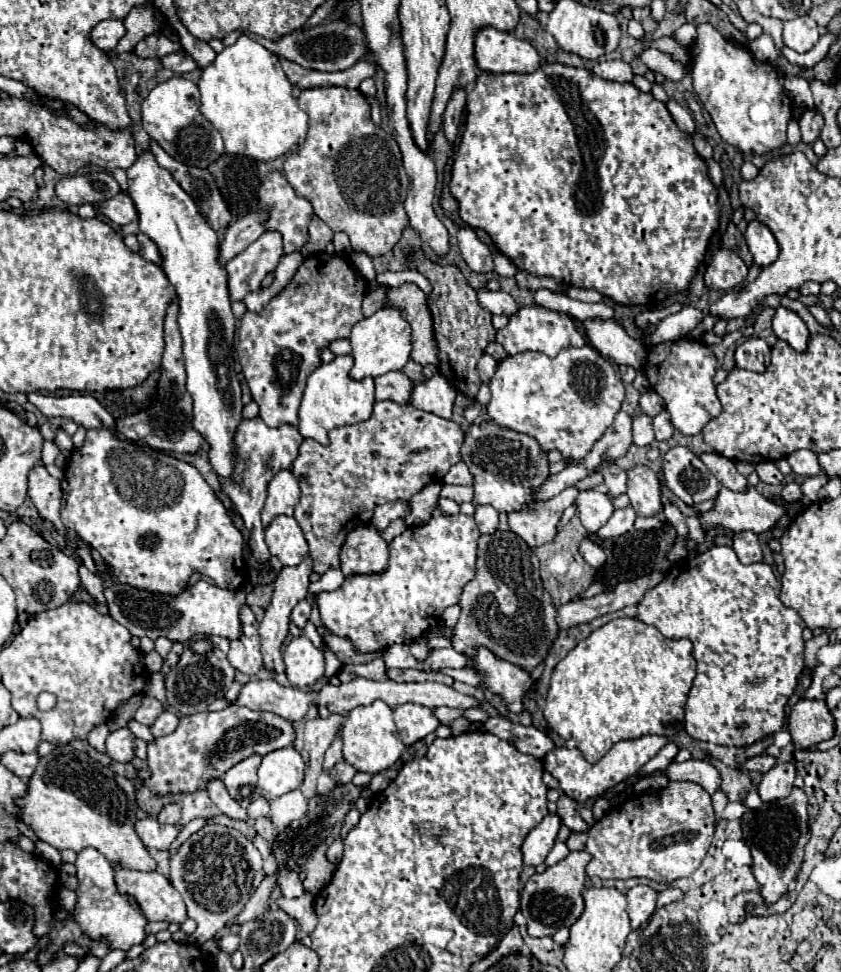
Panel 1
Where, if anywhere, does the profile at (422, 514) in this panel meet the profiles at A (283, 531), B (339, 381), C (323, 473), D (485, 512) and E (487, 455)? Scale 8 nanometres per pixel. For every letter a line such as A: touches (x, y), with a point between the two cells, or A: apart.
A: apart
B: apart
C: touches (422, 488)
D: apart
E: apart

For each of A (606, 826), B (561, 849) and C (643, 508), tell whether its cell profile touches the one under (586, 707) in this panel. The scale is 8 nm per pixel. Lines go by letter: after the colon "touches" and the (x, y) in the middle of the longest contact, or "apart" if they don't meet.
A: apart
B: apart
C: apart

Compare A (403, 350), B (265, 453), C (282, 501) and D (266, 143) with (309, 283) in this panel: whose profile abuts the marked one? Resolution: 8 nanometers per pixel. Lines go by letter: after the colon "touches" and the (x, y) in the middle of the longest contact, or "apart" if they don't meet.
A: touches (354, 325)
B: touches (275, 426)
C: apart
D: apart

